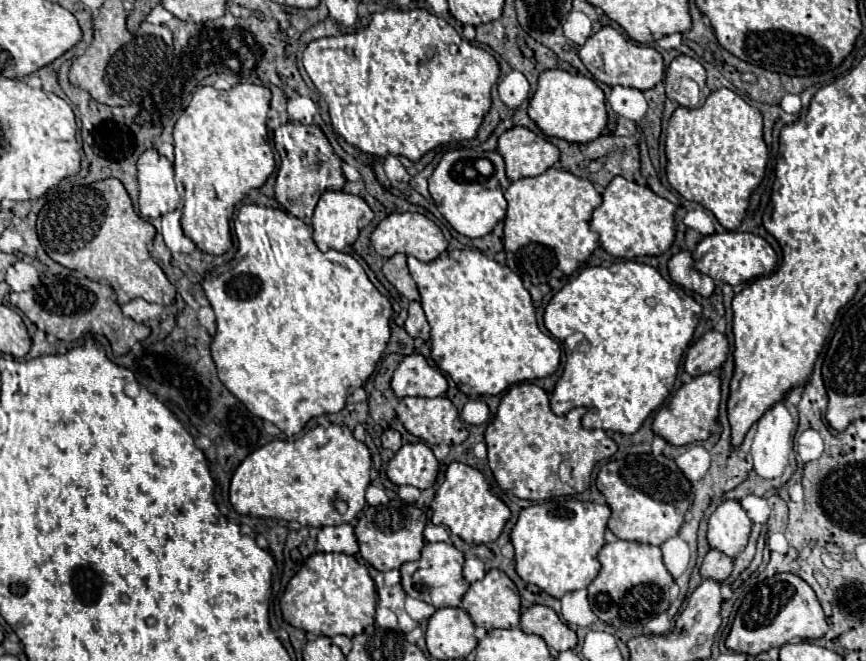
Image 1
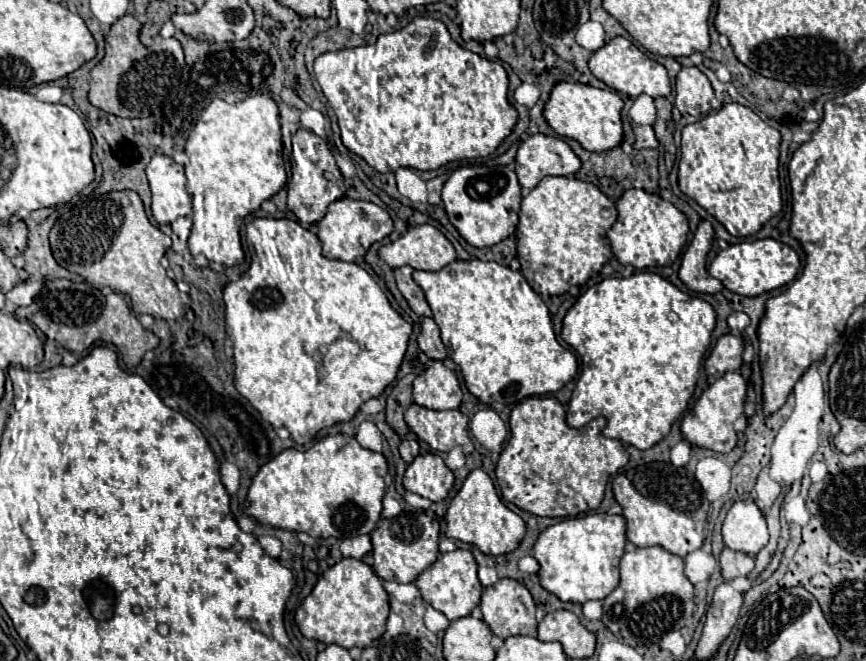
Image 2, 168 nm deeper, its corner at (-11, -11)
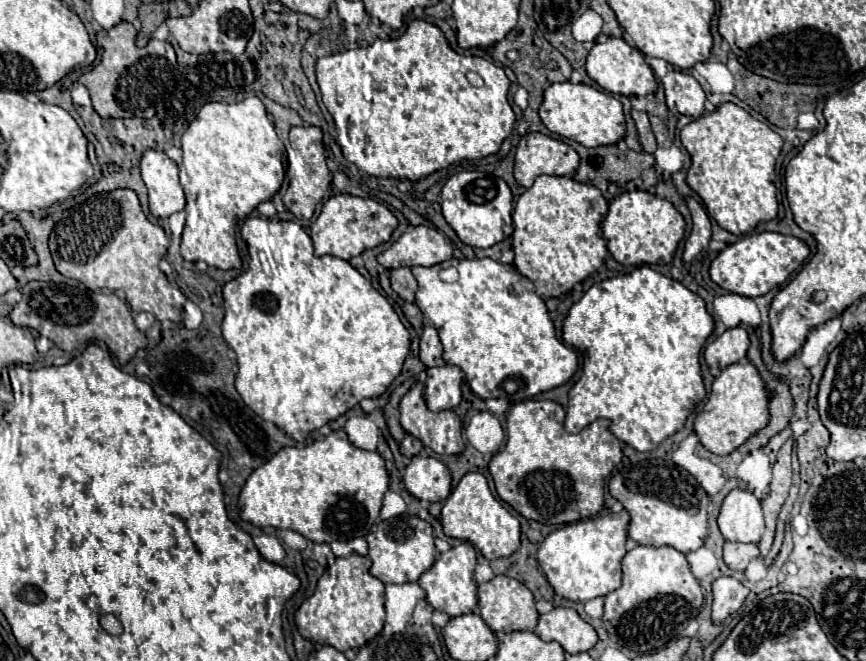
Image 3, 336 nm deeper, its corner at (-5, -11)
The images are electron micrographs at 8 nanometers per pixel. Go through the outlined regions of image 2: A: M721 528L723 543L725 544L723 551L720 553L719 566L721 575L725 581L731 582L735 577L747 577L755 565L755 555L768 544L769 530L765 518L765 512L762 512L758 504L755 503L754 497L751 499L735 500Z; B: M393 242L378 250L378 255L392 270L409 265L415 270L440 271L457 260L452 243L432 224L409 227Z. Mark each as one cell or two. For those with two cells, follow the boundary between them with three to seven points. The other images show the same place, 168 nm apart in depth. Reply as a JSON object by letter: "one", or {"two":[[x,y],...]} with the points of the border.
{"A":{"two":[[725,546],[727,545],[730,548],[741,550],[754,556]]},"B":"one"}

